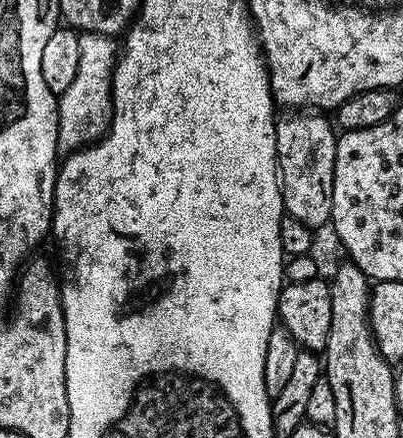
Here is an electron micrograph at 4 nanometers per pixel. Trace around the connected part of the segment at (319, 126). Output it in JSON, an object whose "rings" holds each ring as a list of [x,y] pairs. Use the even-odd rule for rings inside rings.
{"rings":[[[303,110],[298,114],[287,114],[275,125],[275,158],[279,170],[279,179],[283,190],[283,207],[286,215],[297,218],[312,230],[319,230],[331,219],[333,210],[333,174],[335,173],[335,141],[336,129],[332,121],[327,121],[323,114],[311,110]]]}

